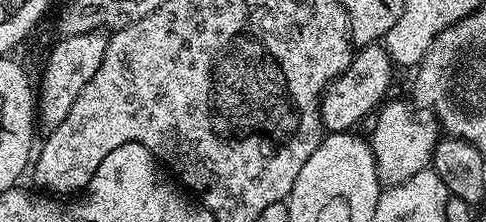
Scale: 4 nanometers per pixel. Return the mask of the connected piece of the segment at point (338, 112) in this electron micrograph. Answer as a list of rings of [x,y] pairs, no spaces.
[[[383,43],[363,45],[353,55],[350,66],[346,66],[341,76],[328,83],[324,95],[320,97],[320,121],[325,133],[350,132],[357,127],[355,124],[362,123],[368,115],[369,119],[389,95],[387,92],[392,84],[392,70],[394,63]]]

